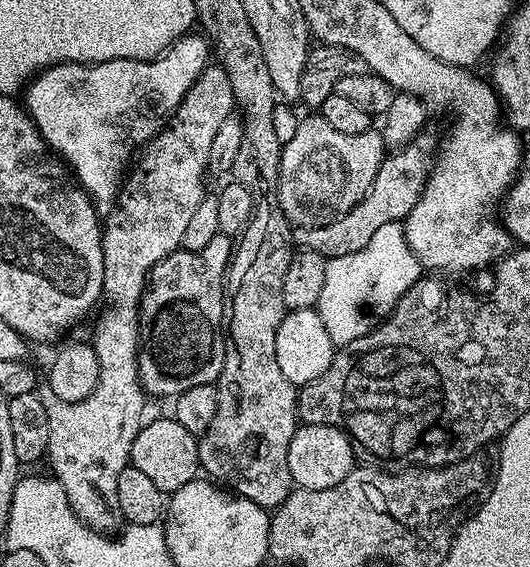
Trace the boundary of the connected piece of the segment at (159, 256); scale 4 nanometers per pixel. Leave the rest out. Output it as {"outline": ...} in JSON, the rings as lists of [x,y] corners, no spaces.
{"outline":[[[218,64],[208,65],[200,73],[198,80],[194,80],[194,84],[180,101],[176,113],[169,118],[168,125],[135,159],[111,207],[112,215],[106,218],[102,226],[103,297],[106,302],[108,298],[108,311],[101,316],[100,323],[96,326],[94,349],[99,364],[96,386],[92,389],[92,394],[86,396],[81,402],[58,400],[50,389],[45,389],[42,394],[46,416],[50,420],[50,440],[46,462],[52,465],[51,473],[56,481],[62,484],[70,508],[90,529],[97,530],[100,534],[111,535],[121,529],[118,476],[122,468],[129,466],[134,436],[138,436],[138,432],[146,421],[146,415],[144,415],[146,395],[140,385],[138,367],[140,300],[144,297],[144,287],[148,284],[148,275],[152,273],[153,268],[162,260],[166,260],[166,256],[181,249],[182,231],[187,227],[198,204],[206,197],[204,178],[206,179],[208,174],[210,148],[214,145],[214,136],[217,135],[218,128],[222,128],[222,124],[233,117],[232,110],[234,111],[235,106],[236,97],[230,88],[230,76],[226,76],[226,72]]]}

